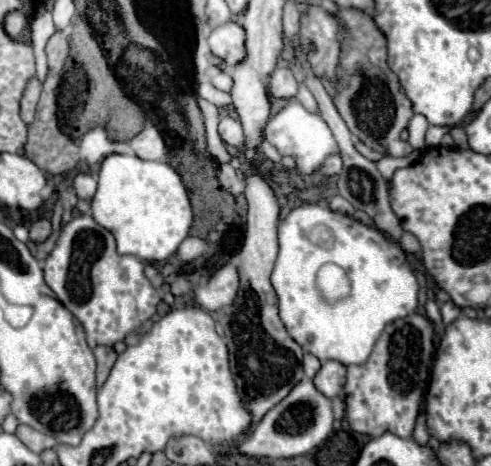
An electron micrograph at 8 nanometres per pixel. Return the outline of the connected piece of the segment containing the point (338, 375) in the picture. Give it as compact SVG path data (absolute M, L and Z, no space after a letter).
M326 361L326 363L322 363L320 371L314 377L314 385L326 397L342 395L344 381L346 381L346 367L342 363L338 363L338 361Z

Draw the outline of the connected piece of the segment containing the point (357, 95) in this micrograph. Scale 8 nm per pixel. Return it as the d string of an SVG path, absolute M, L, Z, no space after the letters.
M342 9L338 13L340 25L344 29L342 57L338 65L338 99L336 109L346 121L352 135L356 135L364 145L374 151L386 153L390 157L406 157L412 151L408 141L400 139L400 133L408 127L414 111L410 99L400 91L398 77L390 71L386 63L386 35L376 27L368 13L356 9Z

